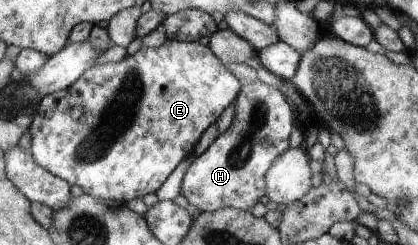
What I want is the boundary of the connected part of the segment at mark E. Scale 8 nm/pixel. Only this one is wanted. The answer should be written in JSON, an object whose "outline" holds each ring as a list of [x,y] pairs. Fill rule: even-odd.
{"outline":[[[167,39],[167,41],[158,48],[142,47],[134,55],[126,56],[118,63],[104,63],[104,65],[95,65],[86,69],[82,76],[70,85],[67,89],[46,95],[38,102],[38,110],[29,131],[32,136],[32,145],[30,145],[30,154],[40,167],[46,169],[48,173],[66,181],[70,186],[78,185],[84,191],[84,194],[92,197],[118,201],[124,204],[133,199],[142,199],[145,195],[156,193],[168,179],[170,173],[194,151],[194,145],[198,143],[200,135],[214,123],[219,120],[222,114],[235,103],[236,97],[240,94],[240,81],[228,71],[228,67],[216,57],[209,46],[204,46],[199,41],[182,42]]]}

